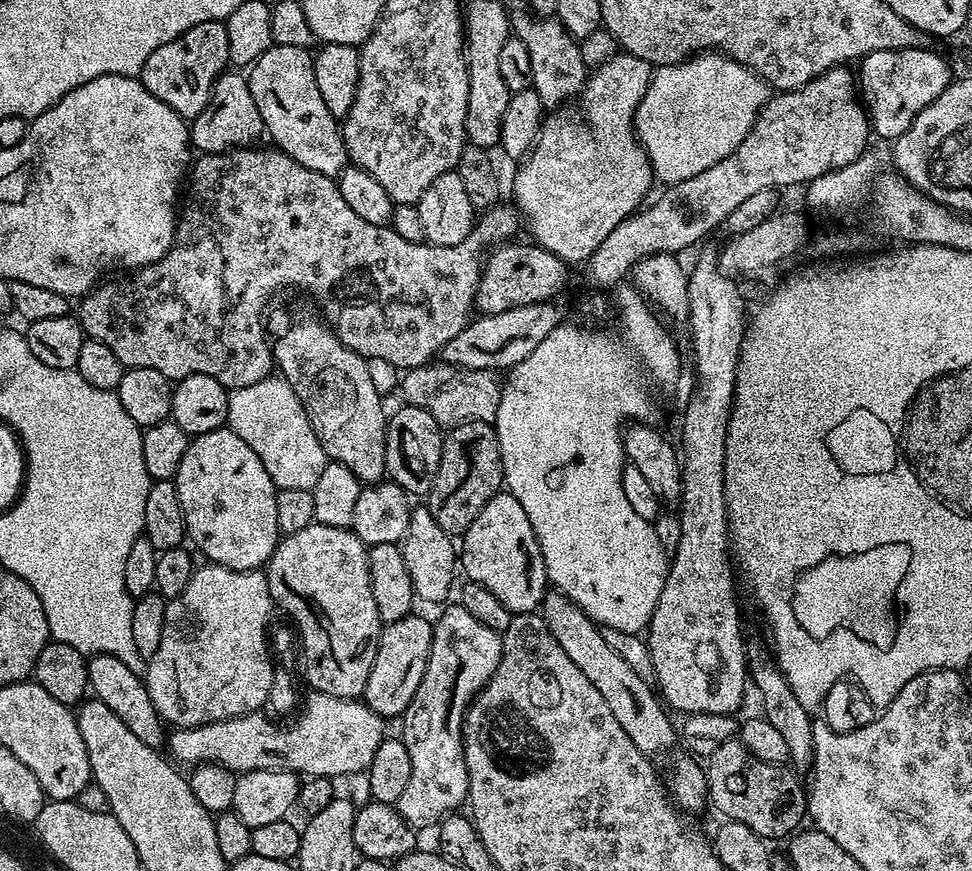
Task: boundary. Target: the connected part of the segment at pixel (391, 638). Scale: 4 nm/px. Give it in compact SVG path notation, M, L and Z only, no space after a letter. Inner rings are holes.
M413 614L381 627L378 650L374 654L374 666L370 666L370 678L366 678L366 690L362 697L363 703L370 710L374 710L374 714L385 718L403 717L404 711L410 706L410 702L418 690L418 682L422 682L422 674L426 674L426 662L432 645L432 626L431 619L427 620L424 616Z

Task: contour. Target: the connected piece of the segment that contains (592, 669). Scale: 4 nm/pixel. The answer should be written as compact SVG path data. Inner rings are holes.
M555 590L545 592L538 612L543 616L550 634L554 634L554 642L558 642L558 646L562 646L562 650L566 650L567 656L574 661L574 666L578 666L578 670L590 678L590 683L598 689L598 694L602 694L606 706L610 706L610 714L618 718L618 726L630 734L630 742L634 742L638 750L642 750L649 758L656 758L659 752L678 744L677 729L676 732L672 729L672 720L667 716L669 713L661 697L649 681L634 674L630 665L618 653L610 650L601 625L589 618L569 596Z

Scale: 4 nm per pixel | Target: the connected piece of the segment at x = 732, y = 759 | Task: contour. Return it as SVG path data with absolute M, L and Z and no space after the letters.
M739 739L722 742L722 746L718 746L718 750L714 750L714 754L707 757L706 773L707 799L711 806L713 804L724 815L725 821L742 822L742 826L750 826L750 830L754 830L754 834L758 834L765 841L773 842L772 840L780 840L783 836L791 837L803 825L800 823L806 820L806 788L805 785L800 785L801 777L791 767L754 758L754 754L750 754L750 750L746 750L746 746L742 746Z

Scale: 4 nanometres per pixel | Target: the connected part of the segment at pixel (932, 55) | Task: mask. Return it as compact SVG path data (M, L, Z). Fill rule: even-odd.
M896 48L892 52L878 50L863 57L858 67L858 92L867 111L871 131L875 135L877 132L887 142L895 142L902 134L906 134L910 122L914 122L914 118L918 118L918 114L926 110L926 106L930 106L938 94L945 92L954 79L951 66L932 48Z

